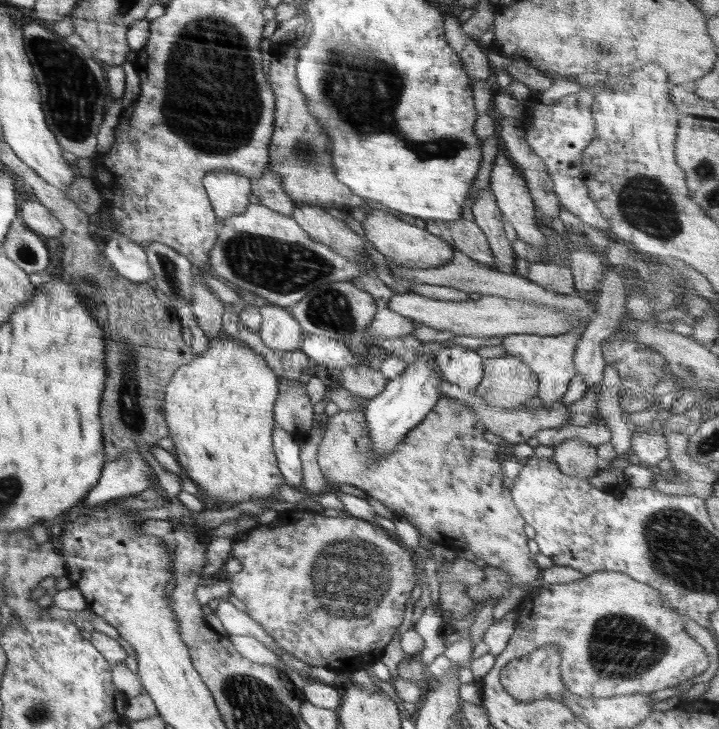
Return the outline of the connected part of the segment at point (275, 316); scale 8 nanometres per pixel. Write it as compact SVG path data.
M264 305L260 306L260 315L263 320L258 334L266 348L284 352L300 348L305 332L292 317L289 308Z

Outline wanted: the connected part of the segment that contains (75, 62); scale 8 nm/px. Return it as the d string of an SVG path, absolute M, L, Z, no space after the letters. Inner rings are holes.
M30 19L17 20L17 23L25 38L25 50L34 69L50 132L64 151L78 157L93 157L97 153L96 133L110 97L106 71L94 57L85 56L82 47L72 46L47 26Z

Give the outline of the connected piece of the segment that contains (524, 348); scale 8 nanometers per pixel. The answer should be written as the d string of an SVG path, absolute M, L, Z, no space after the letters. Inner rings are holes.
M586 324L572 328L566 334L558 336L536 336L536 334L512 334L502 338L501 346L506 355L520 358L526 366L534 372L538 378L538 401L536 405L544 409L553 407L560 403L561 398L568 389L570 382L576 377L576 370L573 364L574 352L578 345L582 333L586 329Z

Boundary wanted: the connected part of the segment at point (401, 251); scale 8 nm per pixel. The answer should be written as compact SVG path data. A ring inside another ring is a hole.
M370 212L361 222L364 228L364 238L372 242L372 246L387 259L396 264L410 268L432 269L449 263L455 249L445 240L430 234L427 229L420 229L405 220L394 218L384 212Z

